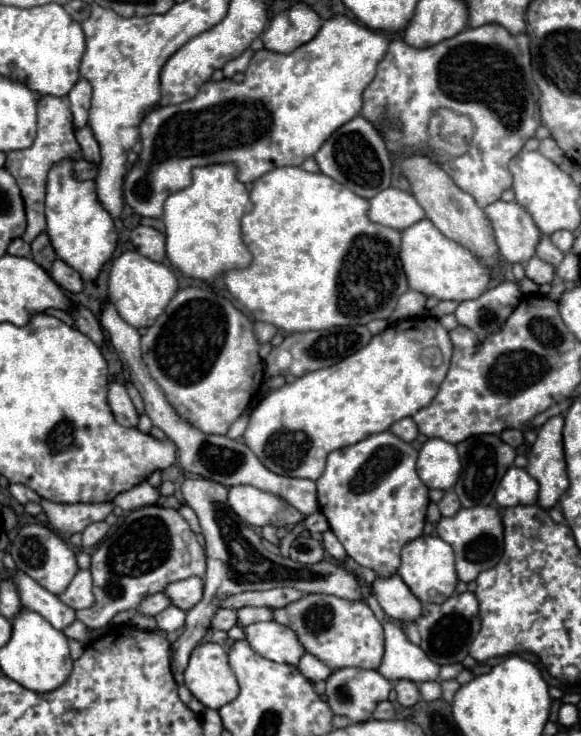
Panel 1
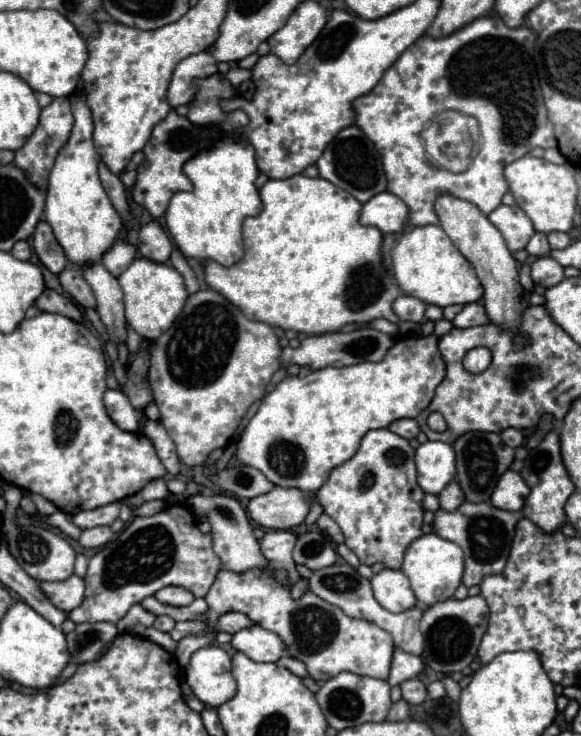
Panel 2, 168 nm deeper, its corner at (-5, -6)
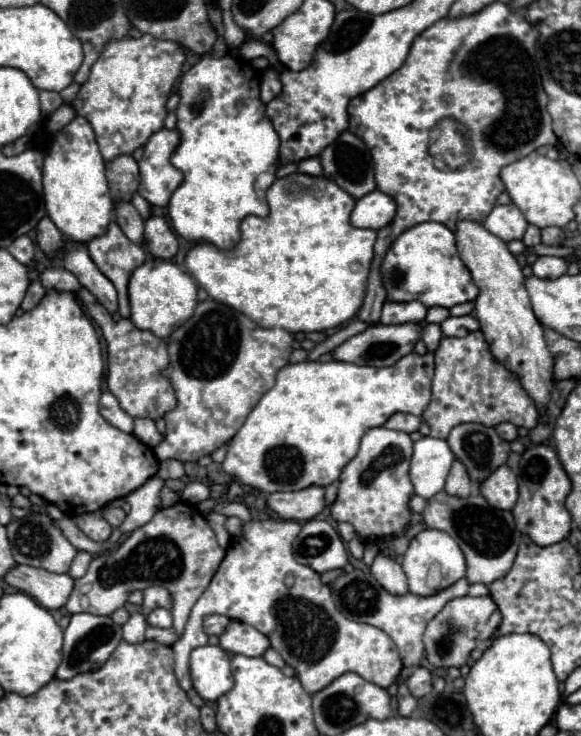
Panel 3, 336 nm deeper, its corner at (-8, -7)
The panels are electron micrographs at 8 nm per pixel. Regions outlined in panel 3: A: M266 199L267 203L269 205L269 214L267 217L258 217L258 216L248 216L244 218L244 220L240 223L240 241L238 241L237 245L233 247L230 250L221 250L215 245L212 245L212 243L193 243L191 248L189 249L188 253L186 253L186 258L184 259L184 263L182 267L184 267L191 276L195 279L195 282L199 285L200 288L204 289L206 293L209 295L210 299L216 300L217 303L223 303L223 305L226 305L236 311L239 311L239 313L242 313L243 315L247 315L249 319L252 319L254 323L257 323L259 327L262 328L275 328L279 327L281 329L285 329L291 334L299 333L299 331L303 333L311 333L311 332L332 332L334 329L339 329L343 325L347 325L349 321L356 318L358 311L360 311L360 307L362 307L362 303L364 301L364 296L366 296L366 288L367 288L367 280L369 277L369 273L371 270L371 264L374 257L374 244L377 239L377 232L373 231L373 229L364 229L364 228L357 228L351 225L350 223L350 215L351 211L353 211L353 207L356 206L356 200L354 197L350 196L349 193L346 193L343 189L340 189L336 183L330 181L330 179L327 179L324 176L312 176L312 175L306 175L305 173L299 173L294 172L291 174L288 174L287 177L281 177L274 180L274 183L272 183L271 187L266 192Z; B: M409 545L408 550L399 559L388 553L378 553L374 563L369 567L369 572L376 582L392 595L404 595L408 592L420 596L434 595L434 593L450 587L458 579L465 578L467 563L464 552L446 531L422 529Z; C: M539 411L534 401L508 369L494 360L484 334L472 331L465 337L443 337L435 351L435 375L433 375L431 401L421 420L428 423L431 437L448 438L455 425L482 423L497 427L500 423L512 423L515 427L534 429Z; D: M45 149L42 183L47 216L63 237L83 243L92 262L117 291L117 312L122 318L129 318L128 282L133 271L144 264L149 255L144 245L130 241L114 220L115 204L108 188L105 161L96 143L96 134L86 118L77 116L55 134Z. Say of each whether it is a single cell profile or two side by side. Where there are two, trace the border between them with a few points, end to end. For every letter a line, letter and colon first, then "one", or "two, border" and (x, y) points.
A: one
B: two, border (399, 558), (405, 575), (409, 591)
C: one
D: two, border (113, 218), (102, 234), (94, 236), (84, 245)

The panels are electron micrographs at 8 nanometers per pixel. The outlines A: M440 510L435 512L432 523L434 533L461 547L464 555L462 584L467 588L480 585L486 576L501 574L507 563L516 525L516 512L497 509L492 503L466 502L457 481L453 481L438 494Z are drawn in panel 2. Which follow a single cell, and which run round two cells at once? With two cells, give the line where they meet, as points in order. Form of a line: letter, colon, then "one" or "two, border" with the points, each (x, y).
A: two, border (465, 501), (453, 510), (440, 510)

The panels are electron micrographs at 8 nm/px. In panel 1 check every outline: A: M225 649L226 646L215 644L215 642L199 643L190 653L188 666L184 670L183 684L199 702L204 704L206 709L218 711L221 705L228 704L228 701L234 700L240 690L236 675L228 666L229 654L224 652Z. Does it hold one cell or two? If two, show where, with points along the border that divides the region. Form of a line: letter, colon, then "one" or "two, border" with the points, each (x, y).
A: one

